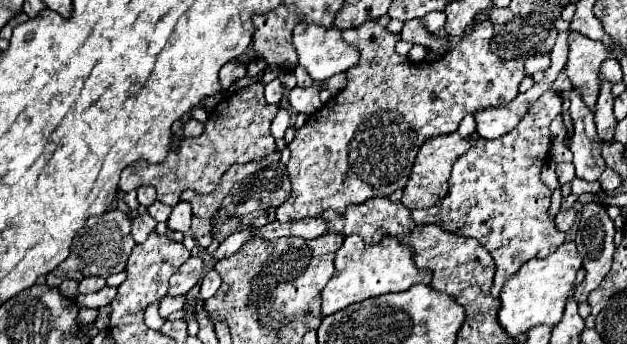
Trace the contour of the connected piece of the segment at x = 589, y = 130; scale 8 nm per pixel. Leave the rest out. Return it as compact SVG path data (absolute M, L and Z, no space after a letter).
M573 87L571 91L571 119L575 125L575 135L571 139L571 151L575 155L573 165L577 169L577 177L595 181L595 177L601 177L605 169L605 161L601 157L601 141L595 131L593 111L583 103L581 91Z

